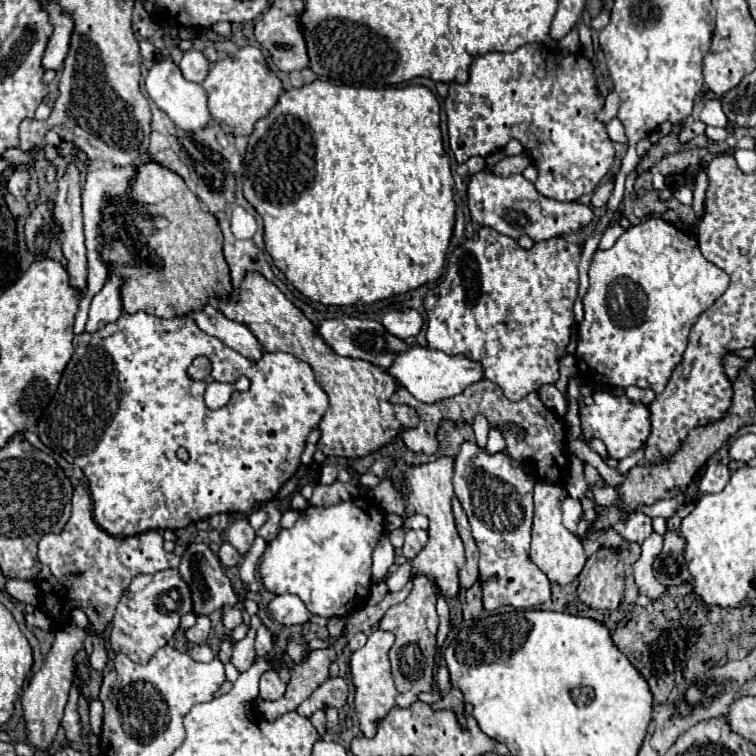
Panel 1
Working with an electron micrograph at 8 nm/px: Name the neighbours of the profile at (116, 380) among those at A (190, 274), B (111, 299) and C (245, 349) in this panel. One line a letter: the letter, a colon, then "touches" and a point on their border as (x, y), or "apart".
A: touches (155, 314)
B: touches (104, 325)
C: touches (223, 342)

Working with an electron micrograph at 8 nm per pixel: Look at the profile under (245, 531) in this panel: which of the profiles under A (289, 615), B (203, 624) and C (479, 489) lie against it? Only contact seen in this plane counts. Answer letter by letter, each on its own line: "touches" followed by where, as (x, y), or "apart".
A: apart
B: apart
C: apart

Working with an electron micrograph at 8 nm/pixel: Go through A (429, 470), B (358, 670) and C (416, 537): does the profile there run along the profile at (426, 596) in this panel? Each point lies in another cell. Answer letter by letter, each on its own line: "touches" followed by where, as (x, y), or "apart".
A: touches (425, 576)
B: touches (388, 652)
C: apart

